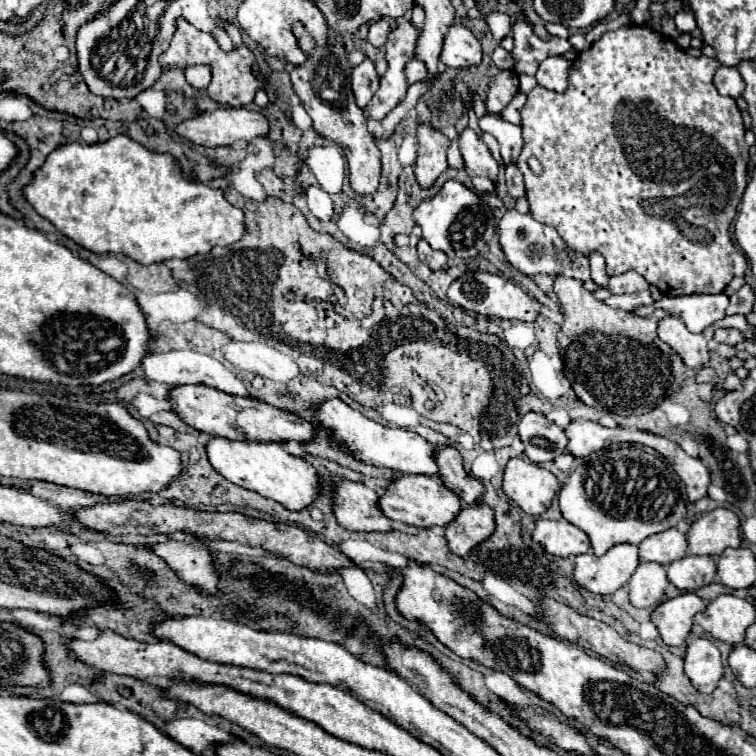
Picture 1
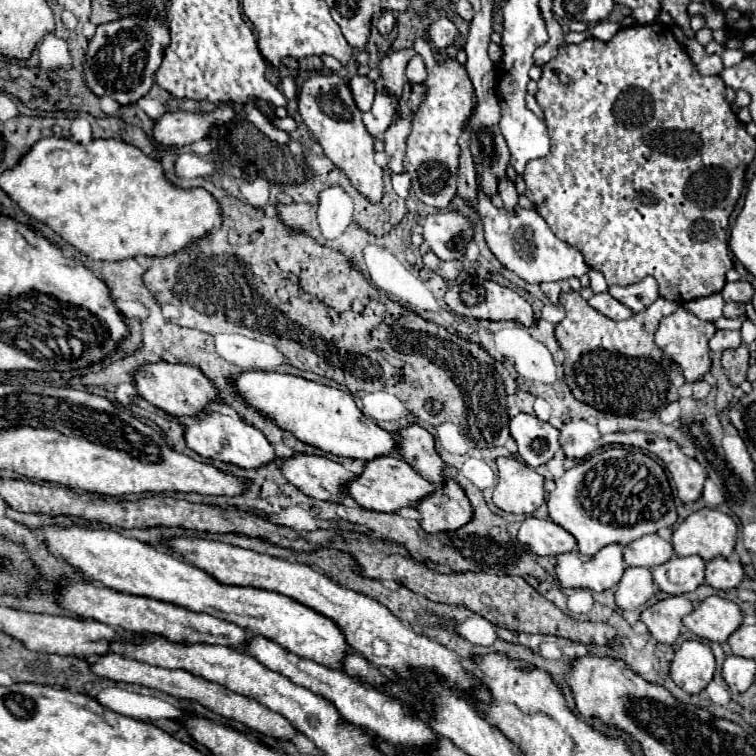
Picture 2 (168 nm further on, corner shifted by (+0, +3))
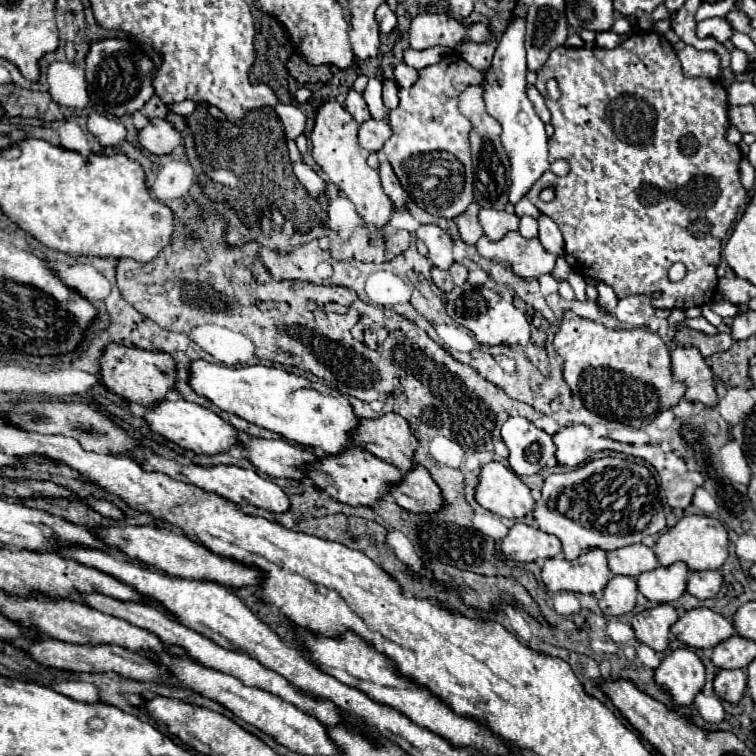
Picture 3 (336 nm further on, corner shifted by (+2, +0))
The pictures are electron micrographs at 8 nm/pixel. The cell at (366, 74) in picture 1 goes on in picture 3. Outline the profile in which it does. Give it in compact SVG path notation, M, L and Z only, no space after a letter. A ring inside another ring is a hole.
M351 90L351 92L347 94L345 110L347 110L359 124L363 124L365 120L371 118L371 116L369 116L369 110L367 110L367 104L365 104L365 100L363 100L363 96L361 96L359 92L355 92L355 90Z

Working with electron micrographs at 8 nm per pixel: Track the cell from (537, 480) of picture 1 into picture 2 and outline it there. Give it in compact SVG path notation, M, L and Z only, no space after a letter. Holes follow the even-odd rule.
M499 457L497 467L499 467L499 483L493 491L493 503L507 513L531 515L545 501L545 479L537 471L533 471L531 467L513 457Z

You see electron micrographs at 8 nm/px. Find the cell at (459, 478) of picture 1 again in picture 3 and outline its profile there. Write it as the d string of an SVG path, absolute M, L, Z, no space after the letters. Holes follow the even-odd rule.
M381 414L379 418L359 418L359 426L351 432L355 446L371 452L373 456L397 466L401 472L413 468L413 452L417 438L413 436L407 420L399 414Z

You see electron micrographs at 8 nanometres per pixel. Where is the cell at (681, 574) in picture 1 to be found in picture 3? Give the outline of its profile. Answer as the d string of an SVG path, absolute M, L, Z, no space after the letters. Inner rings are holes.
M675 562L671 566L657 566L651 572L645 572L637 578L637 590L655 604L675 602L687 586L687 566Z

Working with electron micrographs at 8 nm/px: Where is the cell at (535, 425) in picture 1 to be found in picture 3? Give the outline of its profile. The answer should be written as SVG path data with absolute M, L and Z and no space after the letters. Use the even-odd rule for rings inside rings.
M521 416L509 418L501 426L501 440L509 448L509 466L517 476L541 472L547 460L555 456L551 436Z

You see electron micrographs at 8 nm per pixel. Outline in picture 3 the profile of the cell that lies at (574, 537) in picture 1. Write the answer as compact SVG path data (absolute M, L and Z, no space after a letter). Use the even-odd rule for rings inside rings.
M517 522L501 542L501 552L513 562L535 562L539 558L555 558L561 554L561 542L539 528Z

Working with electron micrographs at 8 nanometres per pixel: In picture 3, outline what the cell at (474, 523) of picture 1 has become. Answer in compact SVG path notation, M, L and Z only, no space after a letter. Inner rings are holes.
M415 464L409 472L405 472L401 482L389 486L389 492L399 506L415 514L437 512L443 506L439 486L421 464Z

